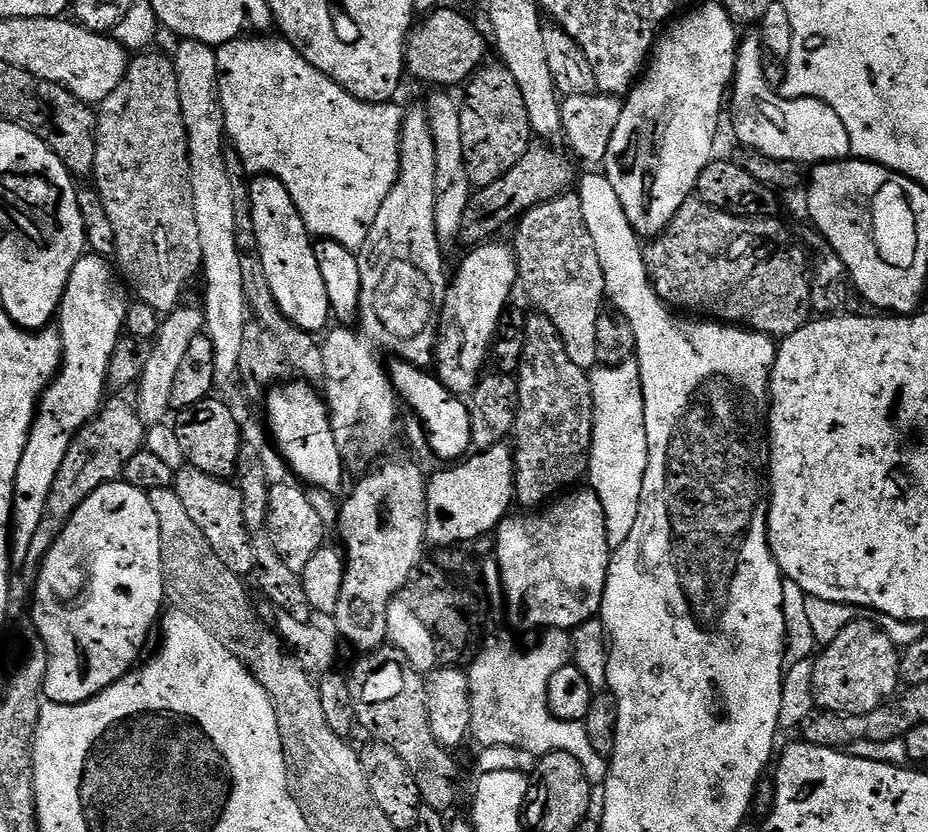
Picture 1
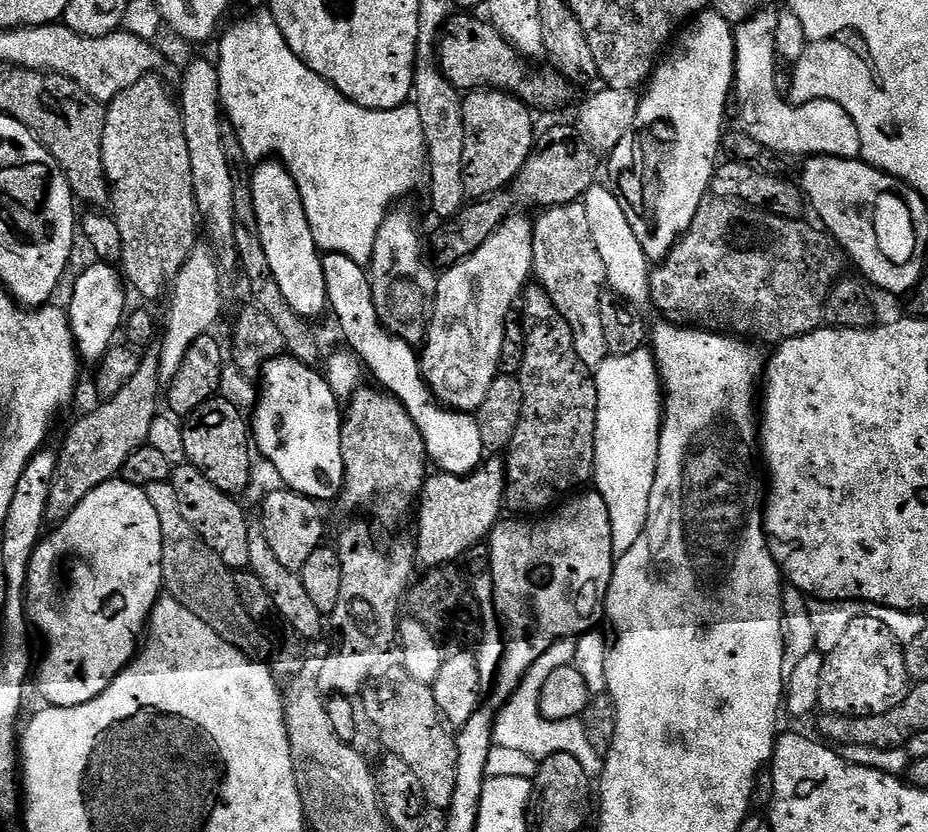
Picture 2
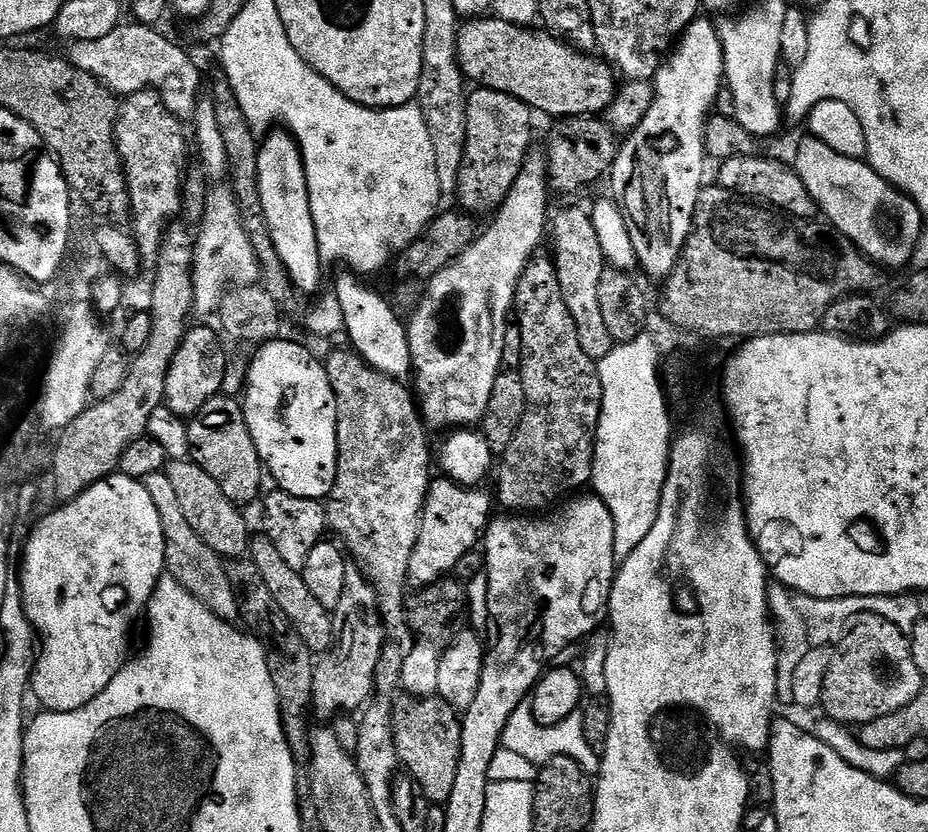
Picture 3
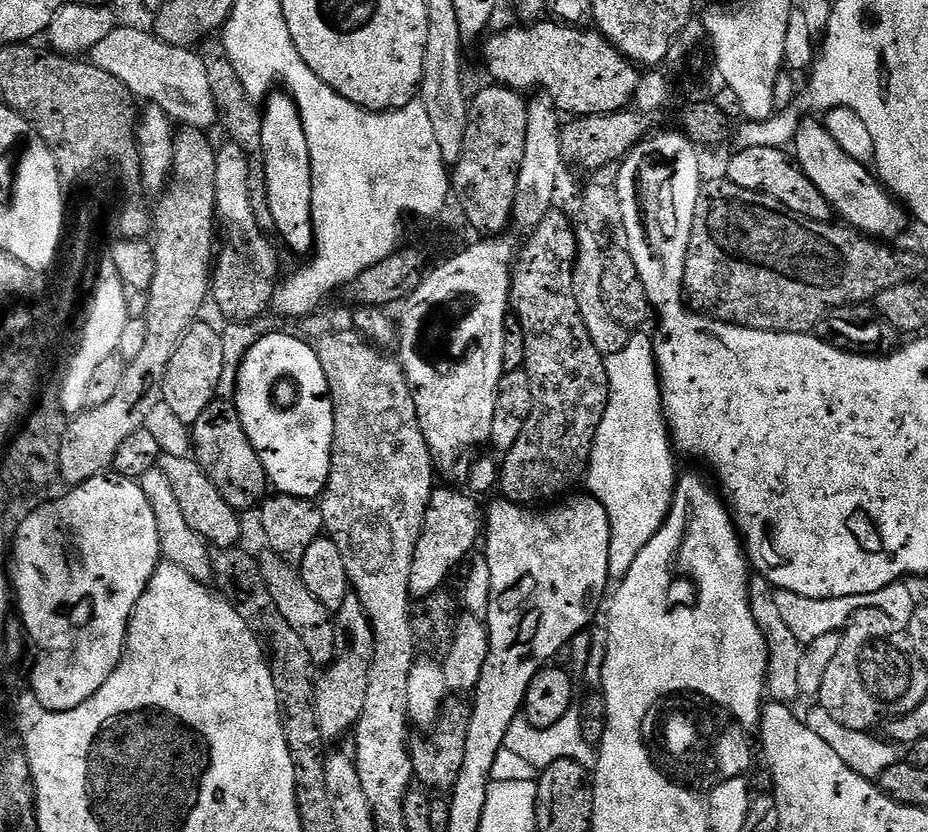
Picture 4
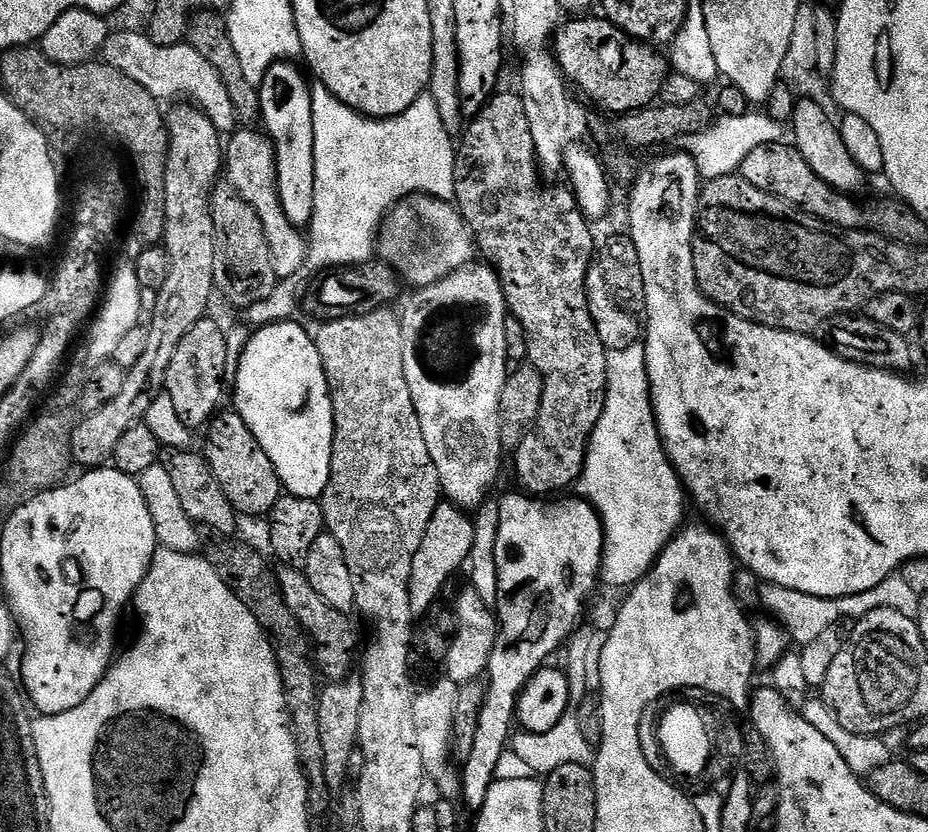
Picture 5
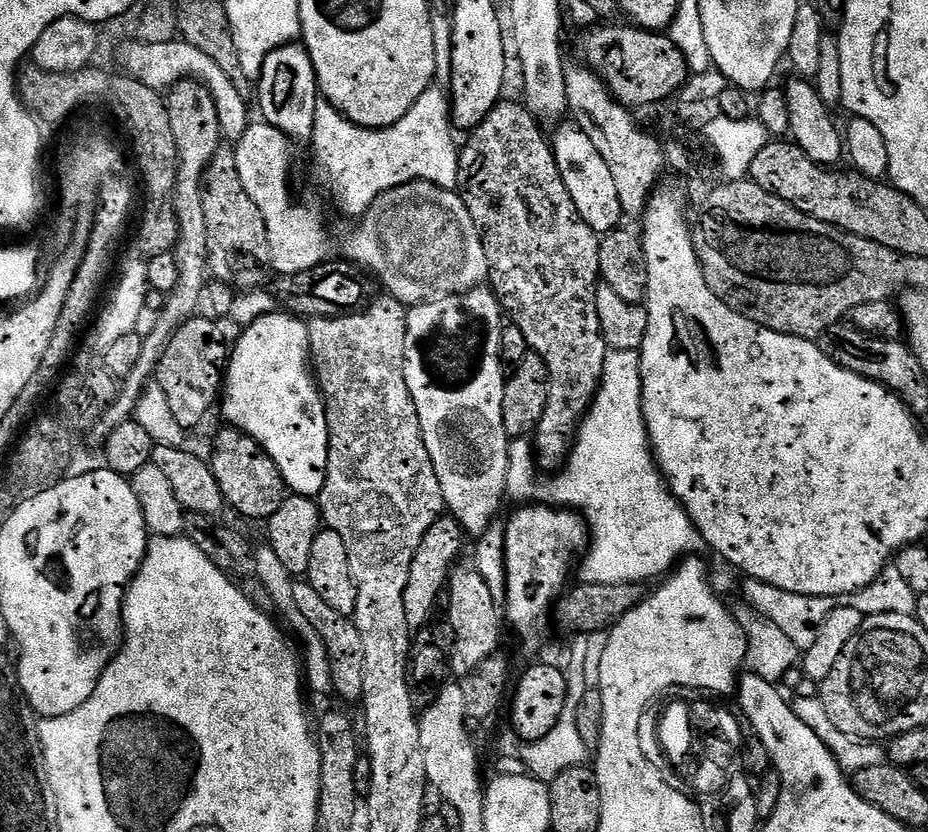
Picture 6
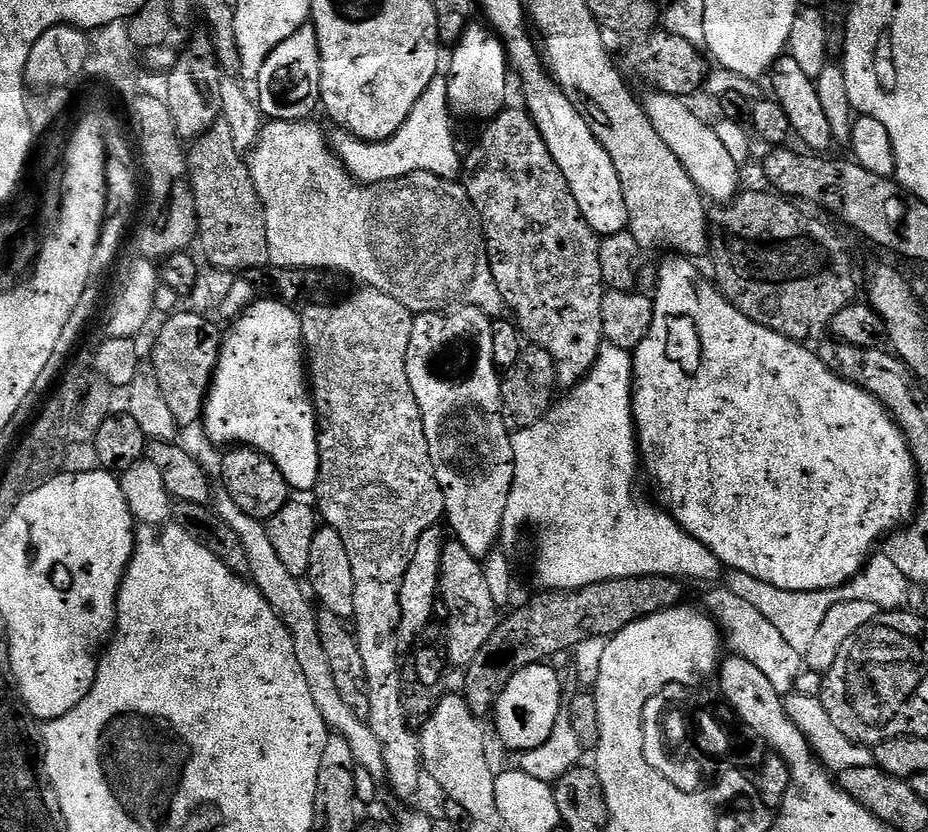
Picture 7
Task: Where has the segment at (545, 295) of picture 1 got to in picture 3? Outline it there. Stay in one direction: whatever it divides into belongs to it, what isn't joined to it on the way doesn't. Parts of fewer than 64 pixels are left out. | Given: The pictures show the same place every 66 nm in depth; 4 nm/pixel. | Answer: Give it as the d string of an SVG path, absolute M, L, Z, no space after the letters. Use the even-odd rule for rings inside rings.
M564 208L557 216L555 213L550 224L550 240L556 243L554 263L558 286L562 288L562 298L566 298L566 310L570 310L574 326L578 326L578 342L582 342L582 350L586 350L588 357L598 362L610 354L614 341L610 338L610 330L606 330L602 309L598 307L598 282L602 282L606 261L598 234L594 234L591 215L580 208Z

